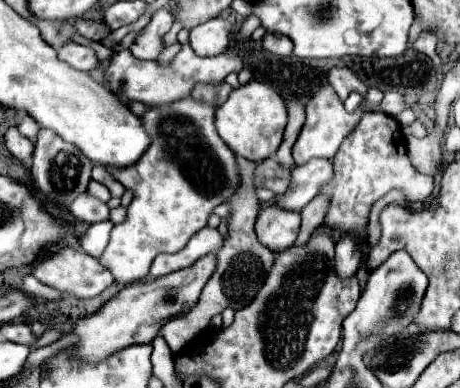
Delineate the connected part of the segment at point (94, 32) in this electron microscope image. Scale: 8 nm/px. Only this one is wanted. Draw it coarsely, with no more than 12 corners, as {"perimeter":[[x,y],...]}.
{"perimeter":[[77,18],[81,36],[103,40],[111,30],[103,22]]}

